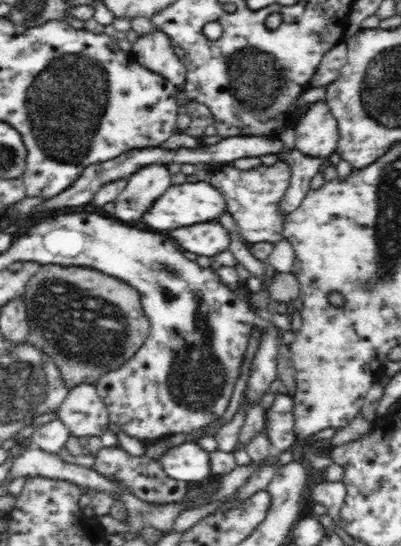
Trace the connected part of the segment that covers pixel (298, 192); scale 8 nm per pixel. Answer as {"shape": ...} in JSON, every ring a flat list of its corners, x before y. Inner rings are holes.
{"shape":[[296,146,290,152,281,151,279,159,287,162,292,171,289,187,280,203,280,212,286,217,303,203,307,191,311,188,311,179,315,177,318,160,309,155,303,155]]}

